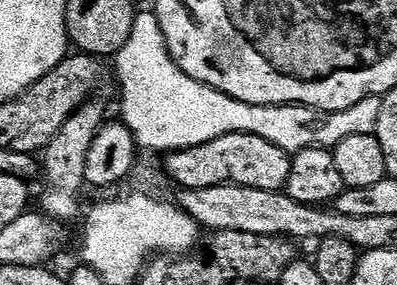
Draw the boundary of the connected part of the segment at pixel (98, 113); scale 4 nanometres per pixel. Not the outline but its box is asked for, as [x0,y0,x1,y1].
[40,102,107,222]

